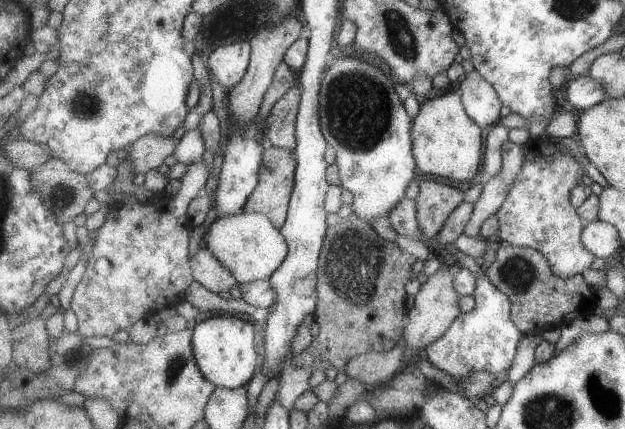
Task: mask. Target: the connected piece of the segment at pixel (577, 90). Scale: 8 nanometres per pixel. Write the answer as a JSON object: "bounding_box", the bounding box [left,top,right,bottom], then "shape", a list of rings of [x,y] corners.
{"bounding_box":[565,74,605,111],"shape":[[[583,74],[571,80],[571,83],[567,85],[565,98],[575,108],[585,111],[605,101],[605,89],[602,89],[598,80],[593,79],[589,74]]]}

